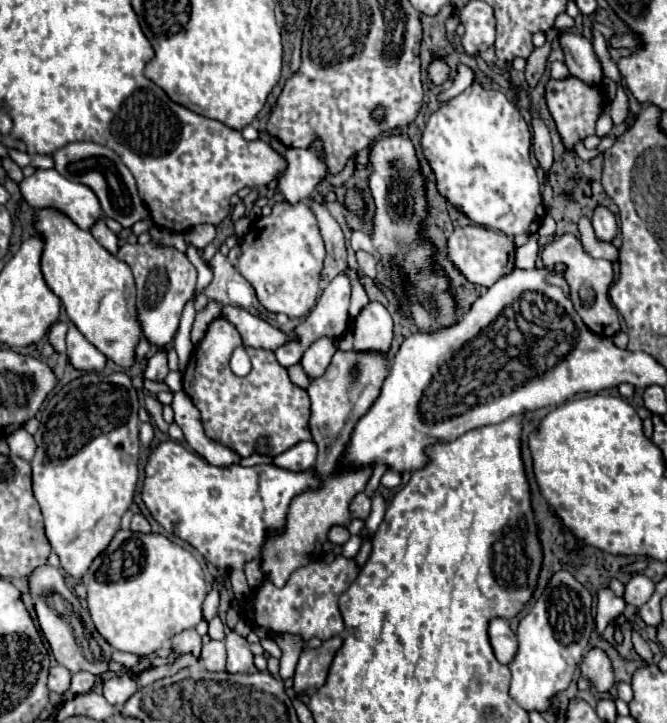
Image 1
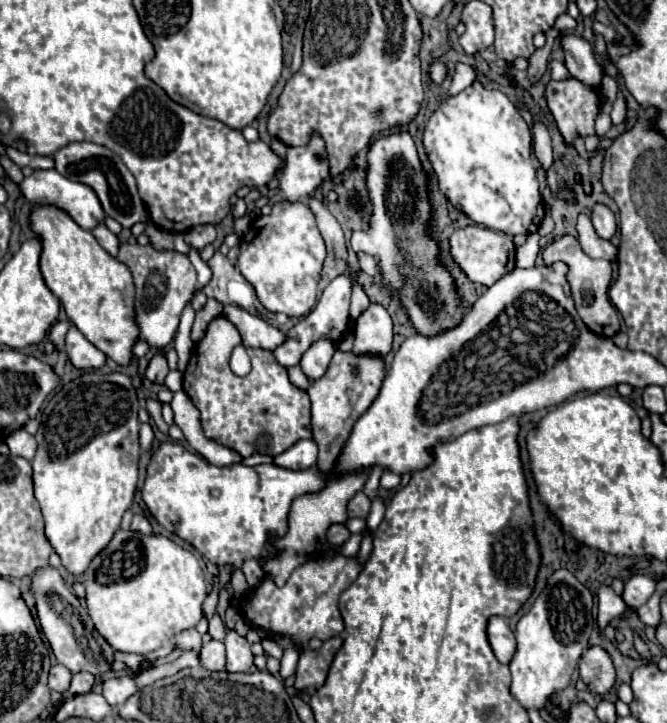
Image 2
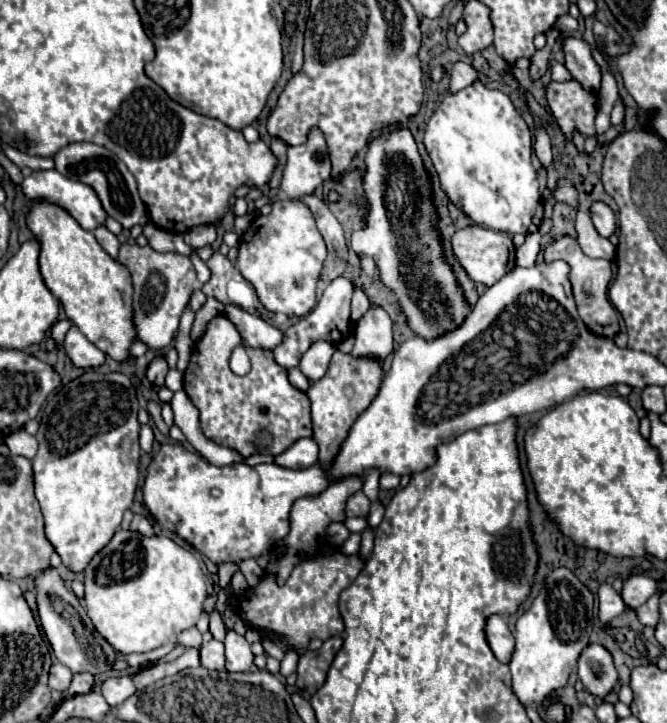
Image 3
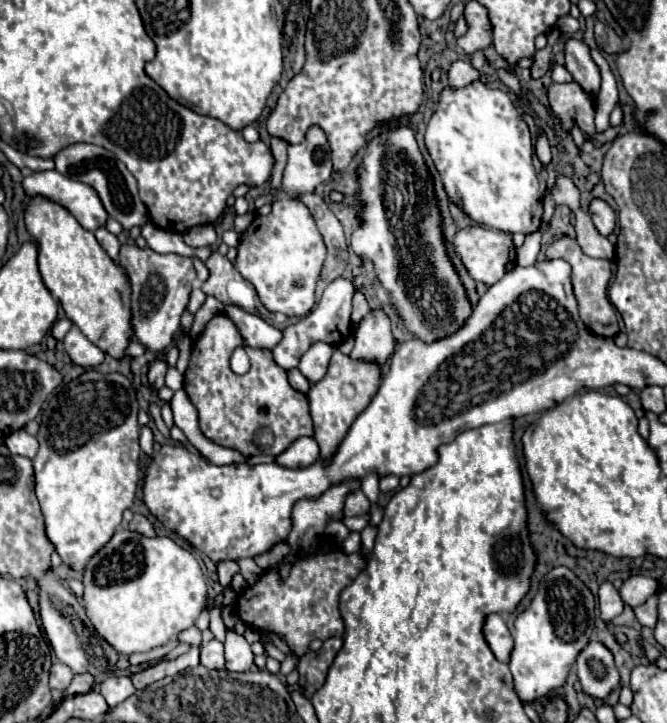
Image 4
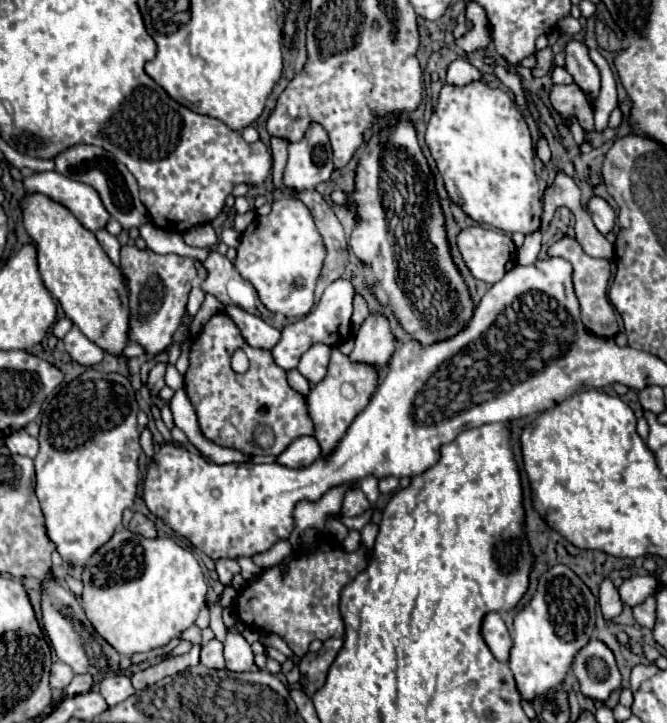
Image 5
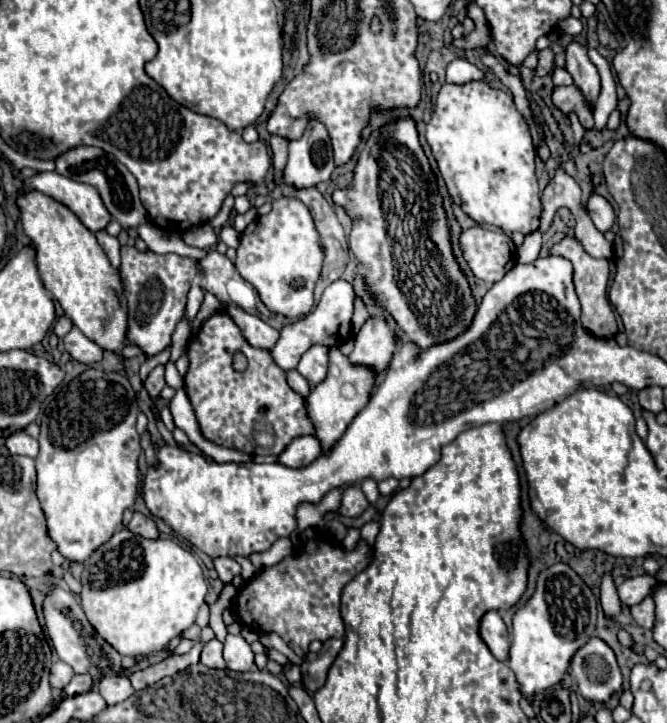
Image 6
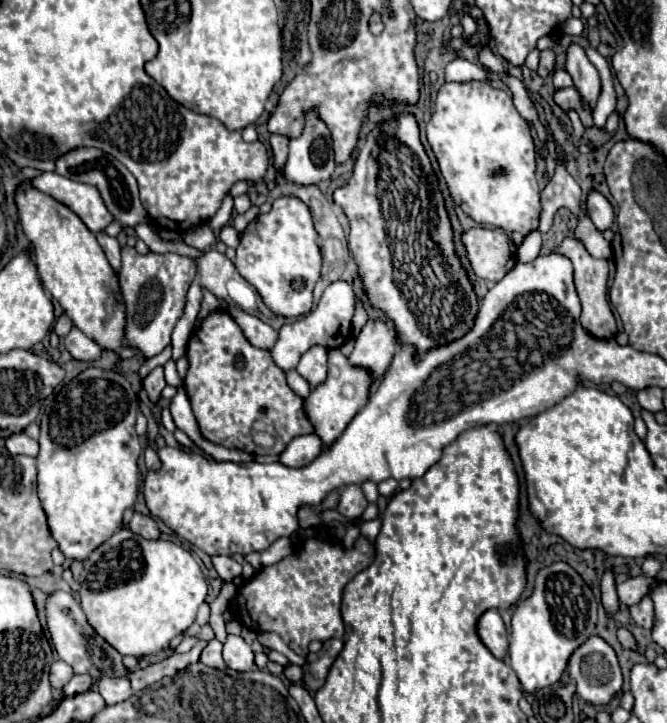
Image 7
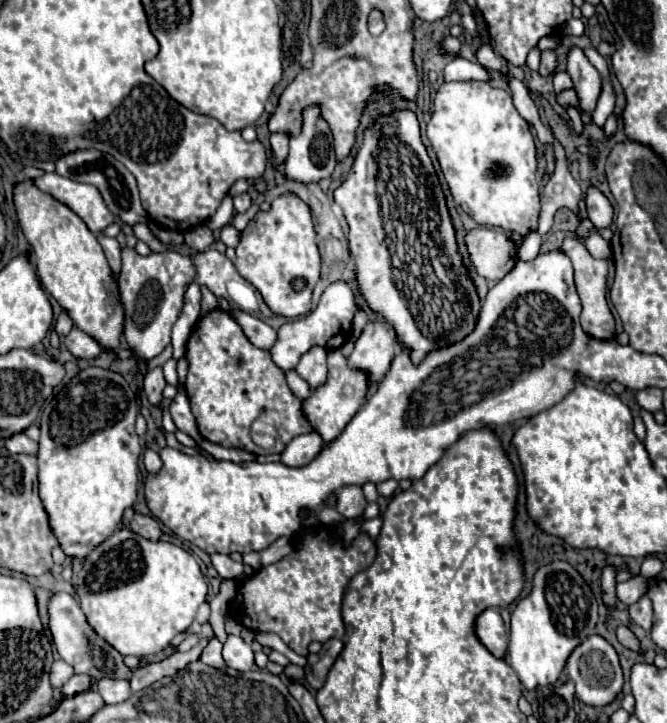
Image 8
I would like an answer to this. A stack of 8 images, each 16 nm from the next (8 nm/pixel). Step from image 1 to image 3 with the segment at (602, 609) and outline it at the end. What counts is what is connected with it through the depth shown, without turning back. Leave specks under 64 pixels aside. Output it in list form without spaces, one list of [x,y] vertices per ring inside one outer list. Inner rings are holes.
[[[602,584],[598,590],[598,606],[600,606],[600,620],[602,624],[608,624],[612,618],[620,616],[624,612],[624,602],[620,594],[612,588],[612,584]]]

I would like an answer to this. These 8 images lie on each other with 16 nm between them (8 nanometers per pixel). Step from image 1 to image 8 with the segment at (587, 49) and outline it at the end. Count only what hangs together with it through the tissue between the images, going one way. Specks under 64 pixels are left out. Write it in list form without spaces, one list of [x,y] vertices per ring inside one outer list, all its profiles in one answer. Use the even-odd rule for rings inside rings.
[[[572,48],[568,54],[568,74],[574,82],[574,92],[578,94],[580,110],[592,116],[602,90],[602,78],[580,48]]]

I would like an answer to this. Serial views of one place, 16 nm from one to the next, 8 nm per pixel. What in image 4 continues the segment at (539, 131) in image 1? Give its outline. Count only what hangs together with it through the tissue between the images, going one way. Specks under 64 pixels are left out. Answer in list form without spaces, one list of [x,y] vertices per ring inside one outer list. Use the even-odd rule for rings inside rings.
[[[540,132],[538,134],[538,140],[536,140],[536,156],[540,158],[540,162],[546,166],[548,162],[550,162],[550,158],[552,158],[552,154],[550,154],[550,144],[548,144],[548,138]]]

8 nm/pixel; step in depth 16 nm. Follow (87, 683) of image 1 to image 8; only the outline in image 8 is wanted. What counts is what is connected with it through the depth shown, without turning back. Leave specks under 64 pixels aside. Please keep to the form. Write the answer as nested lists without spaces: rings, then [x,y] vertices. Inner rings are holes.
[[[74,674],[64,686],[62,686],[62,694],[64,696],[74,696],[80,694],[84,690],[88,690],[92,686],[92,680],[88,674]]]

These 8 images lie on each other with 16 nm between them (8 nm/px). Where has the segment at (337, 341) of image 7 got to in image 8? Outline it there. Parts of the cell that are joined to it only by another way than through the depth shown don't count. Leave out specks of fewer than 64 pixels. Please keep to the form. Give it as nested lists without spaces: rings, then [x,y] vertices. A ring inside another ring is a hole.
[[[336,282],[336,284],[330,284],[324,294],[320,296],[320,302],[318,306],[306,314],[304,318],[298,318],[294,322],[288,322],[288,324],[282,324],[278,328],[278,340],[276,344],[270,348],[270,354],[272,354],[272,360],[276,362],[276,366],[280,366],[284,372],[296,368],[296,364],[300,362],[300,358],[314,346],[320,346],[320,348],[330,348],[330,350],[336,350],[340,348],[344,342],[348,342],[350,338],[350,332],[352,332],[352,318],[354,318],[354,312],[356,312],[356,302],[354,302],[354,294],[350,290],[350,286],[346,282]]]

